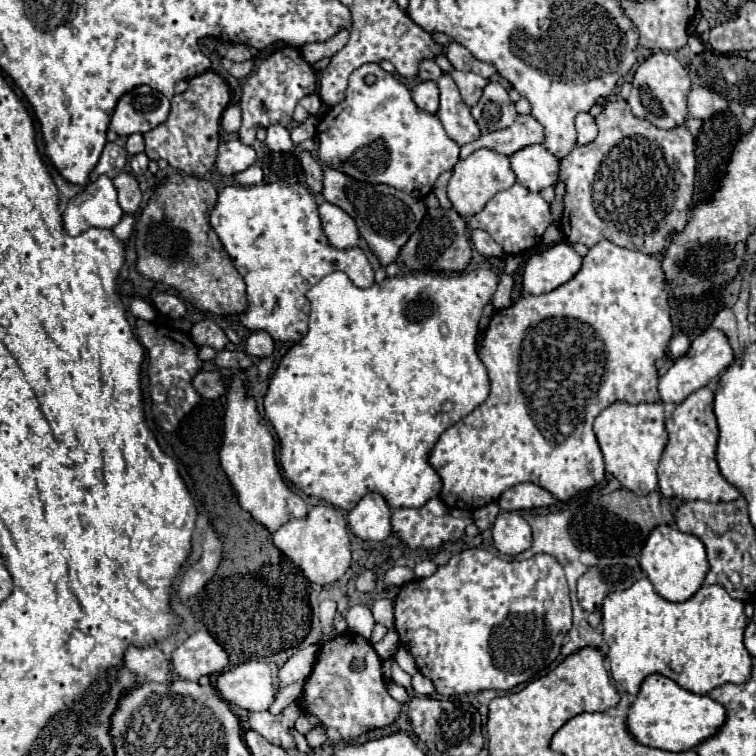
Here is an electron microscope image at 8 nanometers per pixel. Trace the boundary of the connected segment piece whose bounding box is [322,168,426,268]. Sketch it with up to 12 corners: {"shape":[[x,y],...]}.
{"shape":[[324,168],[322,198],[358,226],[386,268],[426,206]]}

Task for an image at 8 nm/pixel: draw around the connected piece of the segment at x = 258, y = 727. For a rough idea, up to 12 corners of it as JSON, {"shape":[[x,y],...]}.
{"shape":[[292,704],[278,716],[248,712],[248,724],[268,742],[294,748],[288,734],[300,708]]}

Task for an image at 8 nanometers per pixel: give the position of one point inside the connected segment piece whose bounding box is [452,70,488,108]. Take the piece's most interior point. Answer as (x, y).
(470, 85)

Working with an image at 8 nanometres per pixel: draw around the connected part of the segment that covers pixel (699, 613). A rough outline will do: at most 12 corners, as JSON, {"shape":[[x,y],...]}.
{"shape":[[646,578],[602,602],[610,674],[694,694],[746,682],[744,604],[668,602]]}

